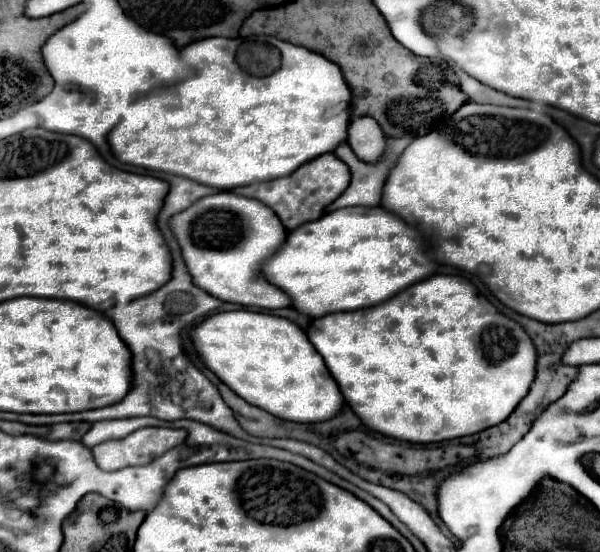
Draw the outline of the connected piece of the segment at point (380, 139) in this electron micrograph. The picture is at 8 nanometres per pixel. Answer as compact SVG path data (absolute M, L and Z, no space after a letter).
M361 116L351 120L347 144L351 144L351 150L355 152L355 156L359 156L359 160L367 160L369 164L383 156L387 148L387 138L373 118Z

